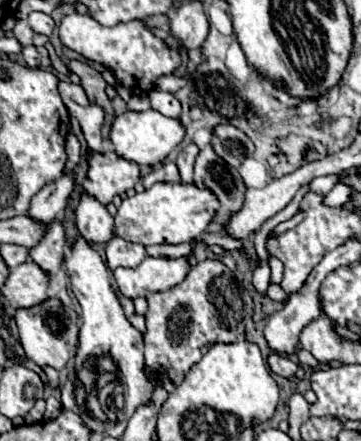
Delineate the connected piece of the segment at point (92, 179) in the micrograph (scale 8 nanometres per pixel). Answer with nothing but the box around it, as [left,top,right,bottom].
[83,152,139,204]

